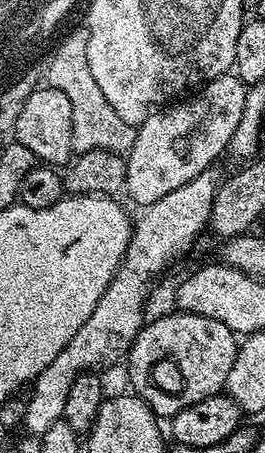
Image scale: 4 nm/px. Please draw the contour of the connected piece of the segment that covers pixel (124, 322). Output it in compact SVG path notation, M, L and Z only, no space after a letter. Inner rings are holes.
M216 169L198 173L192 181L174 189L172 193L158 198L153 204L145 206L140 211L140 219L135 220L130 245L120 262L119 269L114 273L102 301L90 313L86 325L70 337L70 345L42 369L42 373L31 384L32 396L27 396L28 408L24 414L23 430L28 430L33 437L39 437L54 425L54 421L64 418L66 396L70 393L70 385L84 371L96 371L100 367L108 367L127 356L132 348L132 342L144 328L144 302L148 299L148 290L152 287L152 275L160 275L167 269L168 263L180 259L196 243L196 238L203 231L207 232L212 217L212 195L222 175ZM200 191L208 191L200 195Z

